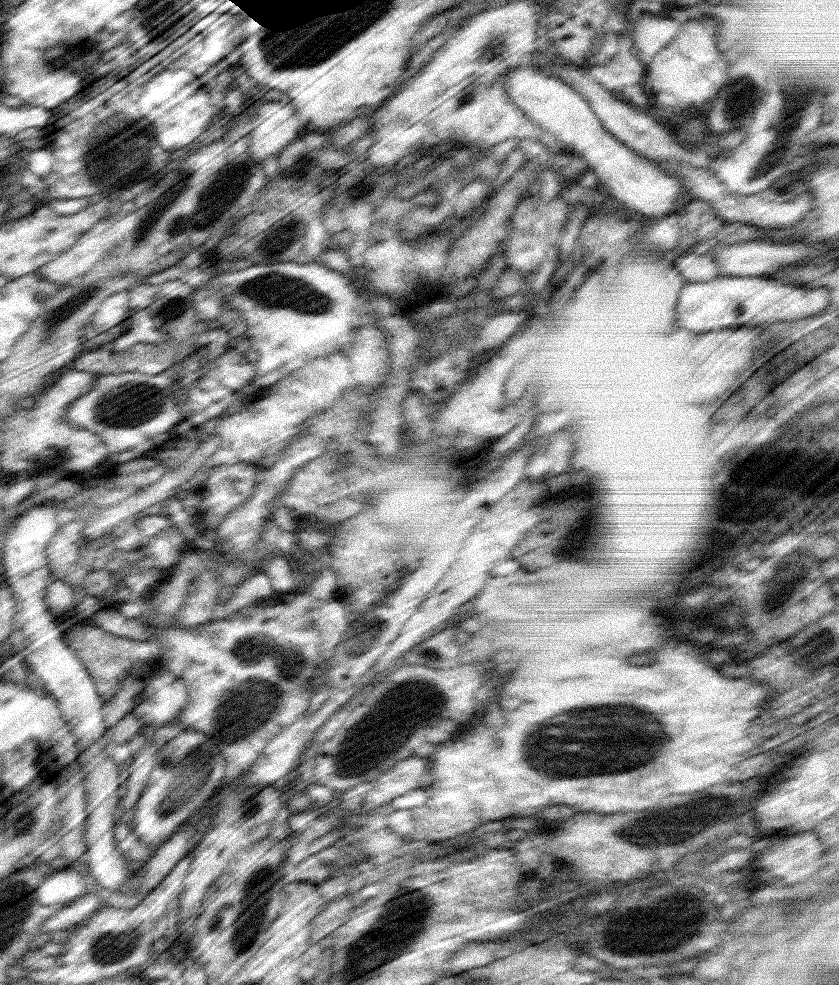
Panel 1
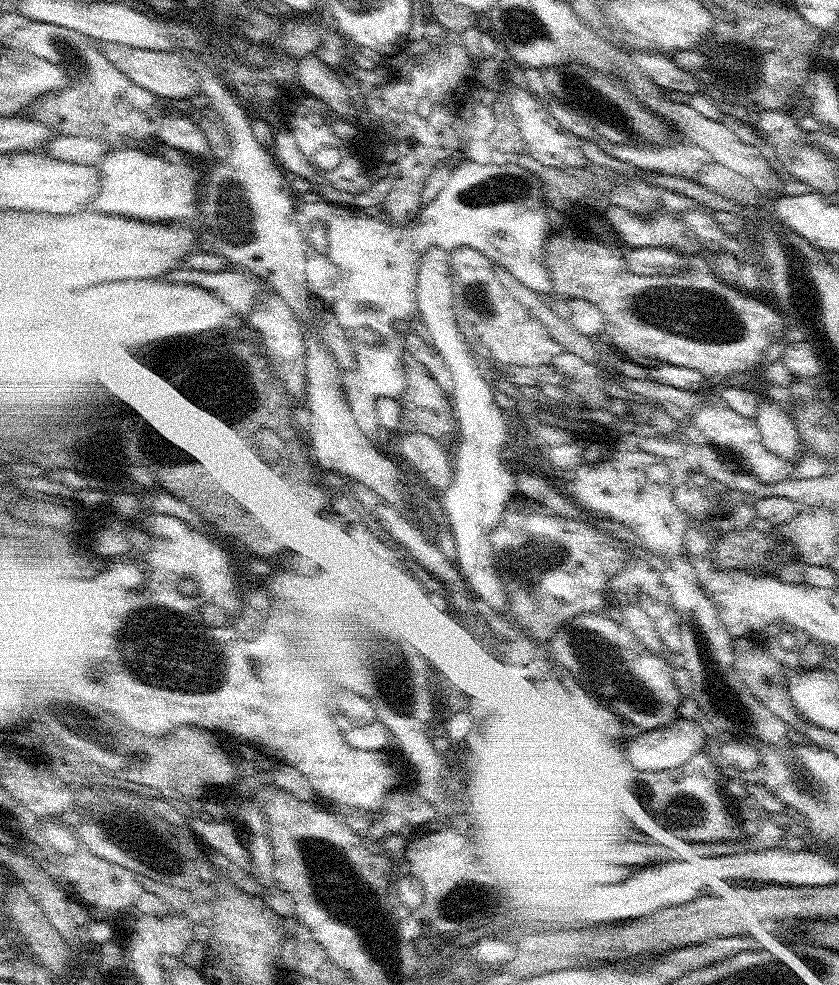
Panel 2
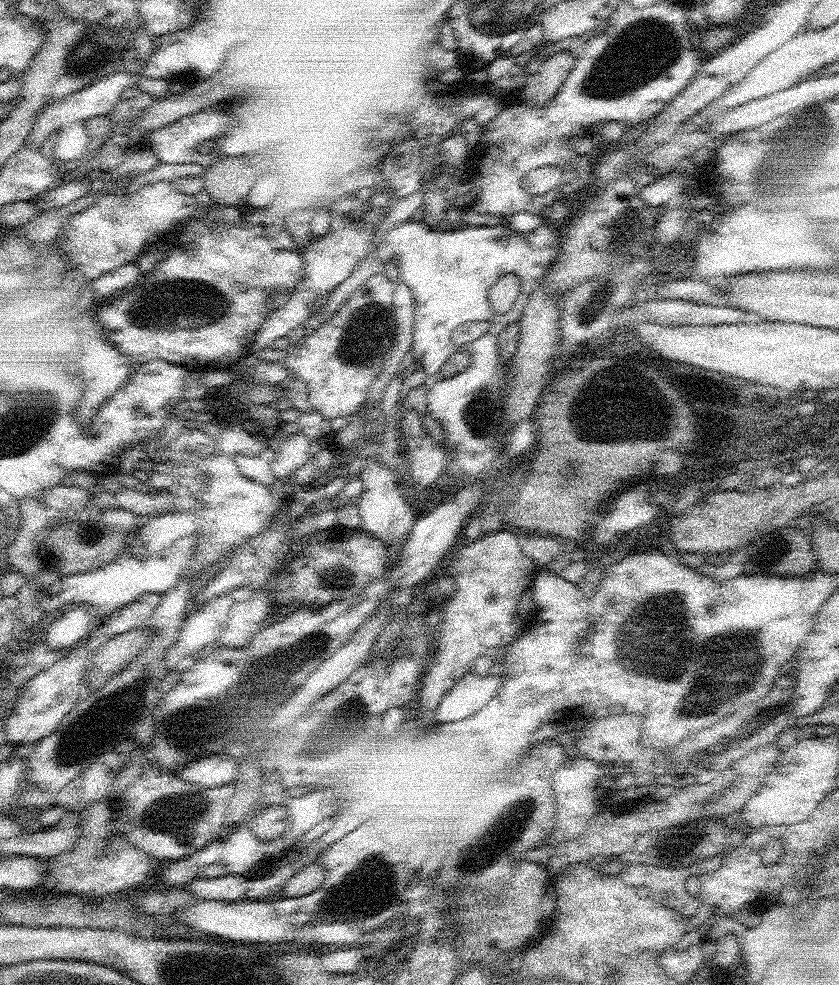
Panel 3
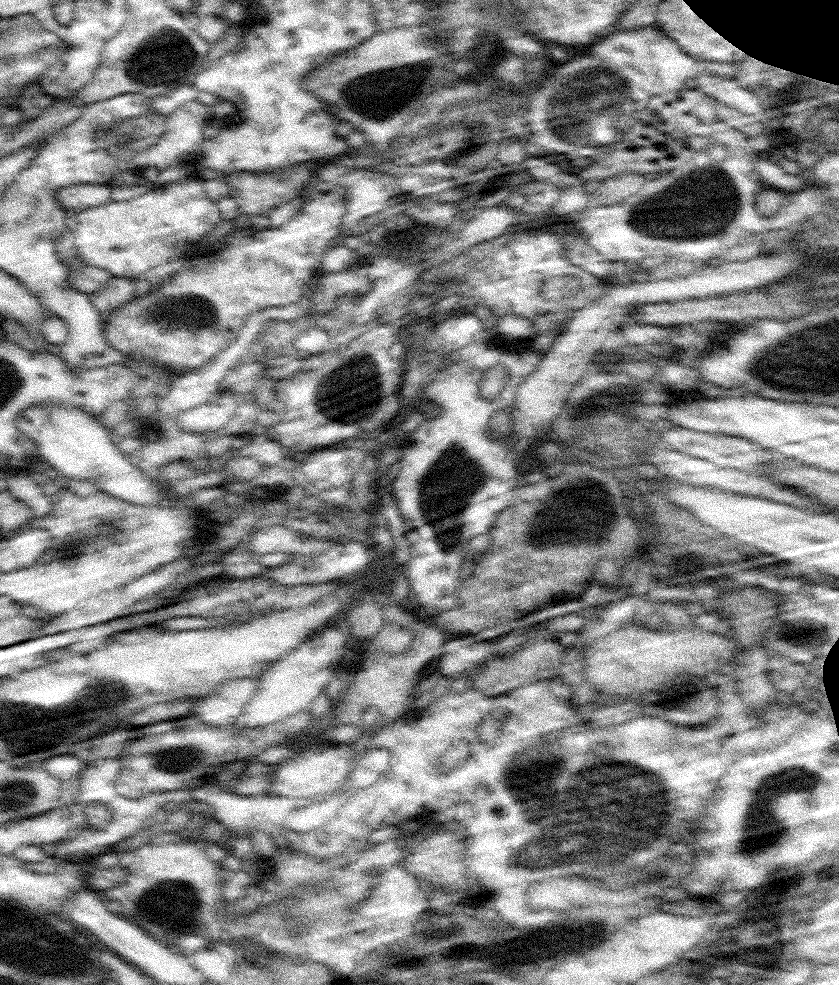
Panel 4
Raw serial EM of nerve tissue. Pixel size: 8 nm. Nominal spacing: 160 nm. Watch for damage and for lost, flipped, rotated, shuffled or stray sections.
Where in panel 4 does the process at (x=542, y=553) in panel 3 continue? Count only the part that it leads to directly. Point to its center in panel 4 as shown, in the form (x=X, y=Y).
(x=456, y=659)

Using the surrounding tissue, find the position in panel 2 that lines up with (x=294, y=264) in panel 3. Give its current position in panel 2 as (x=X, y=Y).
(x=556, y=246)

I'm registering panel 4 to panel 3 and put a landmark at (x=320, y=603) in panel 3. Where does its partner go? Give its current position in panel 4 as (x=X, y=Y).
(x=195, y=632)

